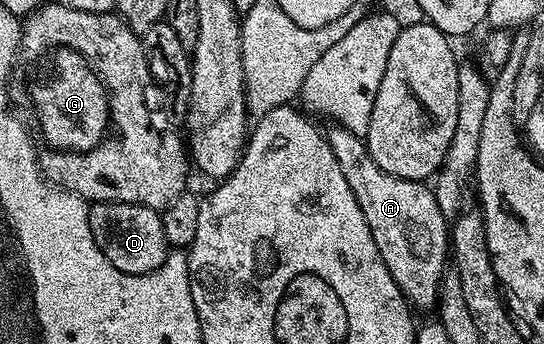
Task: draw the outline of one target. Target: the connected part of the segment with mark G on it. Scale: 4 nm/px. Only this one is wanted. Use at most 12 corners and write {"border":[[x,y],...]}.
{"border":[[58,49],[31,88],[44,141],[88,152],[109,132],[107,92]]}

